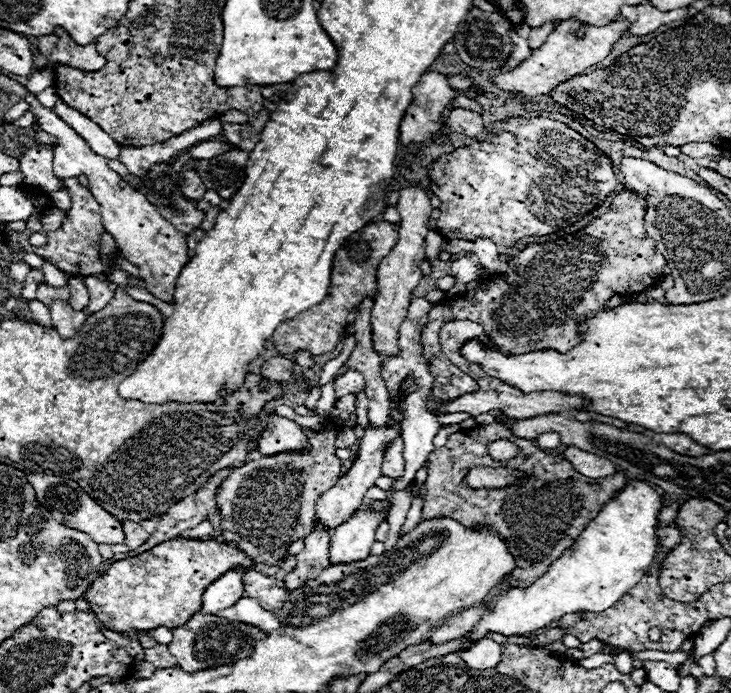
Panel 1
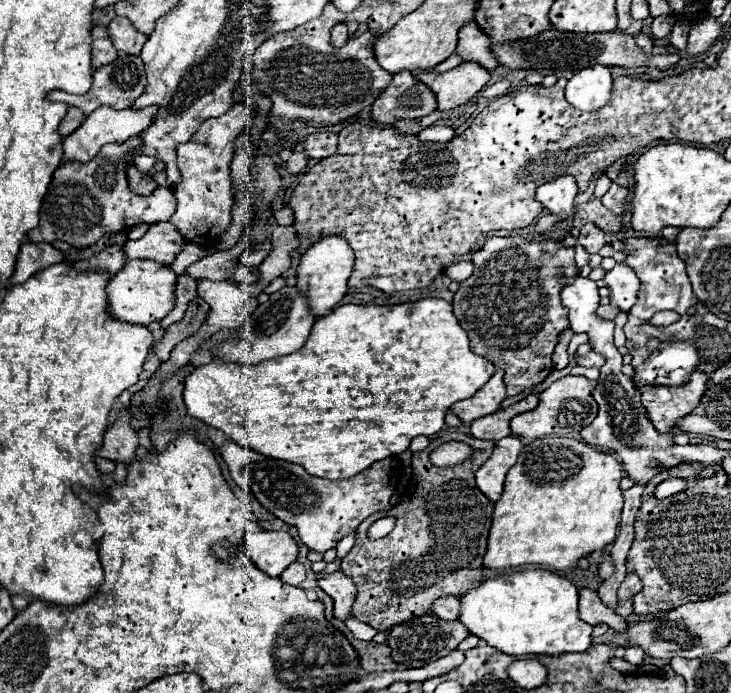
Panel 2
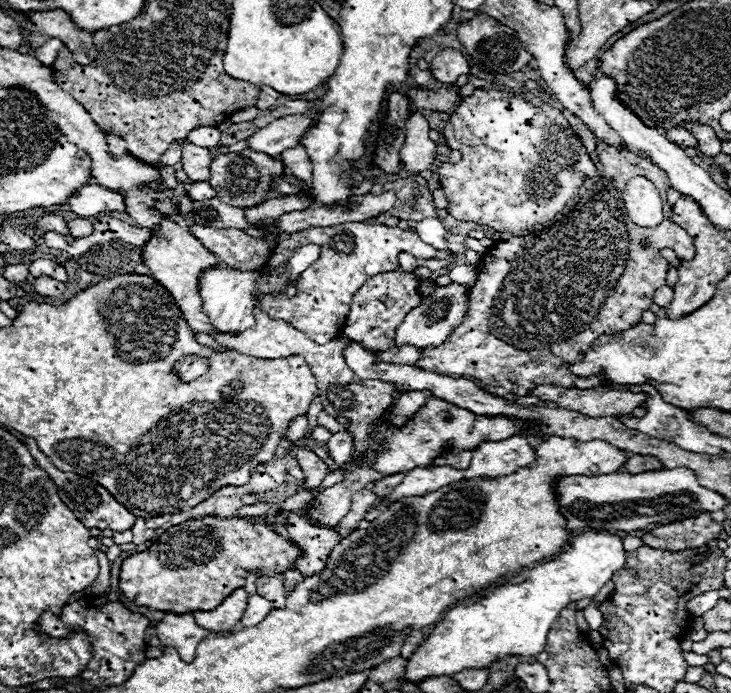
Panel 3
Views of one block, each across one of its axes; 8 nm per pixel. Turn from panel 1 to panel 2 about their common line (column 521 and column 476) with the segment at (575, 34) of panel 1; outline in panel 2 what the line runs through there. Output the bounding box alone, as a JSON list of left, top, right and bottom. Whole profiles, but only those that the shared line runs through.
[418,62,490,110]

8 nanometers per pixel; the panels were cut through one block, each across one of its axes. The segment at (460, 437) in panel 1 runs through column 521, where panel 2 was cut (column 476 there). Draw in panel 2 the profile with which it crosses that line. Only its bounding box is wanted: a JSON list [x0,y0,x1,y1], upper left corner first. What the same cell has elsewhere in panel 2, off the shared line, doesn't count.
[342,432,494,632]

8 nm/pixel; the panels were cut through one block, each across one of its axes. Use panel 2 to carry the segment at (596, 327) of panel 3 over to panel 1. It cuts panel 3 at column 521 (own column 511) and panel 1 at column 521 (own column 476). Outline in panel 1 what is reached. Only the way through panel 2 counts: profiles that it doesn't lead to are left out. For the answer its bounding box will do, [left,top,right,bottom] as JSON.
[424,188,666,402]

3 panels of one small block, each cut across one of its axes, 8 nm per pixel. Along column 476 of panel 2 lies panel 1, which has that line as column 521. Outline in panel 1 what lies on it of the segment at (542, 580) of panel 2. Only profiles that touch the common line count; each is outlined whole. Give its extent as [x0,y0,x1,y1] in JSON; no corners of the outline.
[464,482,662,642]

